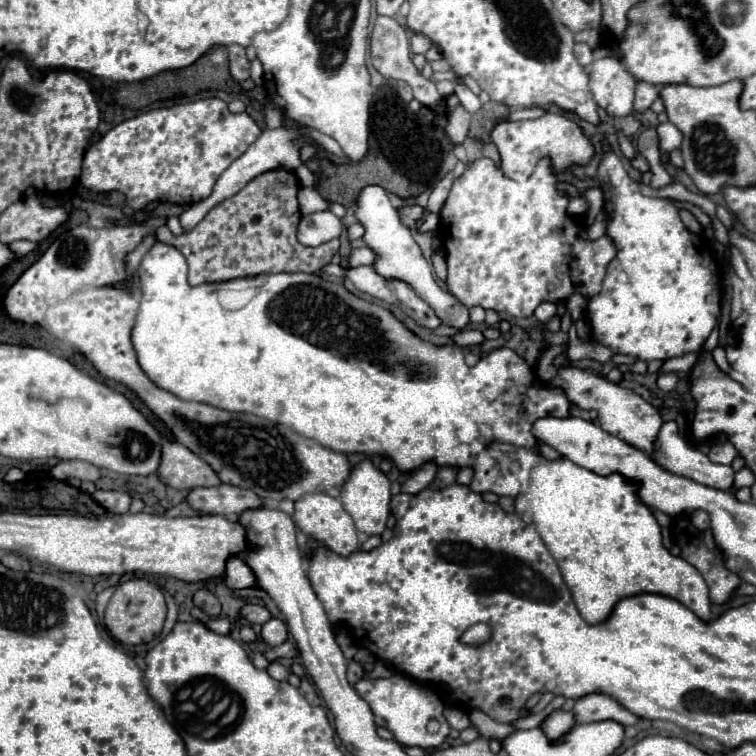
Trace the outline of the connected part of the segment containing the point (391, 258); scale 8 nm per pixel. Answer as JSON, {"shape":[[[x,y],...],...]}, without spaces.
{"shape":[[[366,186],[360,192],[358,204],[356,204],[356,218],[358,222],[366,228],[364,234],[364,242],[368,248],[372,248],[378,254],[378,260],[374,262],[378,274],[382,274],[384,278],[398,278],[408,282],[422,300],[426,300],[436,314],[442,318],[444,324],[448,326],[456,326],[456,328],[464,328],[470,318],[468,318],[468,308],[464,304],[460,304],[448,290],[444,290],[432,274],[432,266],[426,262],[426,258],[422,256],[418,244],[412,238],[412,232],[408,228],[404,228],[404,224],[398,218],[398,212],[392,208],[390,200],[388,200],[388,192],[380,186]]]}

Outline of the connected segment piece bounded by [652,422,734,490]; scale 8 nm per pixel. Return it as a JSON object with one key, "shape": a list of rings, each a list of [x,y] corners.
{"shape":[[[666,422],[662,428],[660,428],[660,434],[658,434],[658,440],[654,444],[654,454],[652,458],[662,466],[666,468],[668,472],[674,472],[678,476],[686,476],[694,482],[700,482],[700,484],[706,484],[710,488],[716,488],[716,490],[732,490],[732,484],[734,484],[734,472],[730,466],[724,466],[724,464],[714,464],[708,460],[706,454],[698,452],[698,449],[690,445],[680,434],[678,434],[678,428],[674,422]]]}

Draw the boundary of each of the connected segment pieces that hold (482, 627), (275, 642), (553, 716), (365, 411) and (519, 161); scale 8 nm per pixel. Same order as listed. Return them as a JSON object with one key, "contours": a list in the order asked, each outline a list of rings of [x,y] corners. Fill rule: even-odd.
{"contours":[[[[474,624],[460,636],[460,640],[464,644],[484,644],[484,640],[488,640],[490,634],[492,634],[492,628],[488,624]]],[[[270,618],[264,626],[262,626],[262,640],[270,646],[280,646],[284,644],[288,638],[288,628],[284,624],[284,620],[280,618]]],[[[562,708],[550,712],[542,722],[540,728],[544,728],[544,732],[548,732],[548,740],[560,740],[560,736],[564,736],[564,732],[568,732],[568,728],[574,728],[576,724],[576,716],[574,712],[566,712]]],[[[156,242],[146,252],[146,256],[142,258],[140,268],[138,268],[142,306],[138,310],[136,324],[132,328],[132,344],[138,354],[140,368],[146,372],[146,376],[156,386],[172,392],[174,396],[178,396],[182,400],[204,402],[204,404],[210,404],[214,408],[222,408],[228,412],[256,414],[270,422],[284,424],[284,426],[292,428],[294,432],[308,436],[308,438],[316,440],[318,444],[322,444],[324,448],[330,448],[334,452],[386,456],[394,462],[394,466],[400,472],[414,472],[428,462],[436,464],[438,468],[442,468],[442,466],[466,468],[468,466],[474,470],[474,478],[472,478],[474,492],[478,492],[478,494],[494,492],[498,496],[510,496],[510,498],[516,498],[518,494],[526,492],[526,488],[528,488],[526,474],[530,476],[532,466],[542,462],[542,456],[538,452],[538,440],[532,434],[532,424],[544,416],[556,416],[556,418],[570,416],[570,404],[568,404],[568,398],[564,396],[564,392],[560,392],[560,388],[544,388],[544,382],[538,380],[532,366],[524,358],[520,358],[514,350],[510,350],[506,346],[498,348],[498,350],[482,356],[476,366],[468,366],[464,362],[464,352],[458,346],[454,346],[454,344],[436,346],[428,340],[418,338],[390,310],[386,310],[374,302],[362,300],[362,298],[354,296],[352,292],[348,292],[342,284],[328,282],[316,274],[262,274],[262,276],[254,276],[254,278],[240,278],[240,280],[230,280],[230,282],[220,282],[220,284],[200,284],[200,286],[190,286],[186,274],[188,274],[188,266],[186,266],[184,256],[174,246]],[[252,288],[256,292],[254,298],[250,298],[248,304],[244,304],[236,310],[222,306],[218,300],[220,292],[228,292],[228,290],[244,292],[244,290],[252,290]]],[[[546,112],[536,120],[520,120],[520,122],[498,120],[490,132],[490,138],[500,152],[500,168],[504,176],[516,182],[524,182],[532,174],[534,164],[538,164],[544,156],[550,158],[552,172],[560,174],[572,166],[586,166],[596,154],[592,140],[584,134],[584,130],[576,122],[568,120],[562,114],[552,112]]]]}

